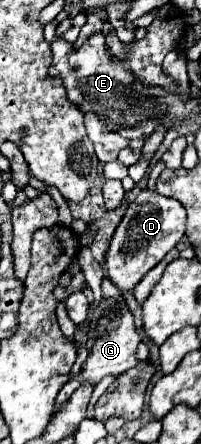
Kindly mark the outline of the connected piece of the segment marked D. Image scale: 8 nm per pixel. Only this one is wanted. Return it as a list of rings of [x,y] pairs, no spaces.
[[[141,190],[125,210],[125,216],[121,218],[119,226],[115,228],[115,234],[109,242],[109,248],[105,252],[105,276],[121,290],[131,292],[139,280],[163,260],[163,256],[181,240],[185,234],[185,210],[181,202],[175,202],[173,198],[159,196],[151,190]]]

